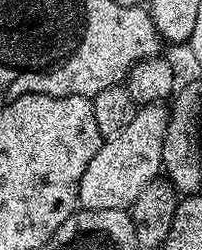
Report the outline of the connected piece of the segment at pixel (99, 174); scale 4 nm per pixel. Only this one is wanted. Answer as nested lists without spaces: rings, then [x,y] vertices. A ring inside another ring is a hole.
[[[161,103],[142,104],[133,121],[111,138],[106,138],[89,161],[78,187],[82,210],[128,210],[145,185],[158,178],[162,170],[161,148],[168,128],[168,108]]]

